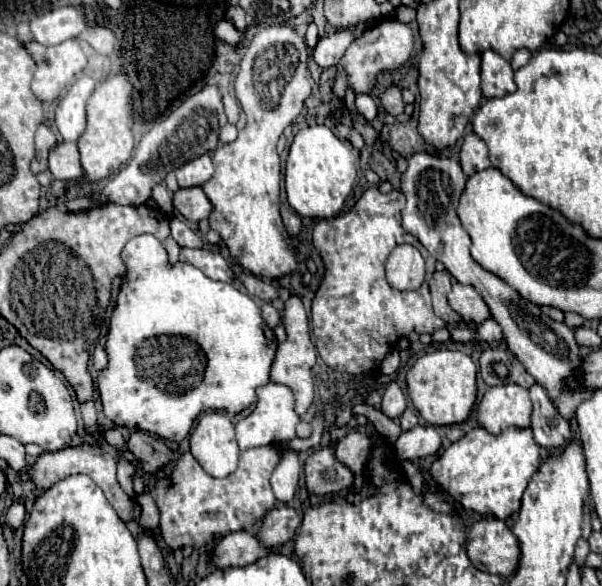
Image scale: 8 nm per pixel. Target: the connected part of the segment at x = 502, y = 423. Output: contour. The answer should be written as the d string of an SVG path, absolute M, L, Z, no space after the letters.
M501 384L485 392L477 408L477 420L491 434L501 434L501 430L509 426L529 428L531 412L533 404L527 388L519 384Z

